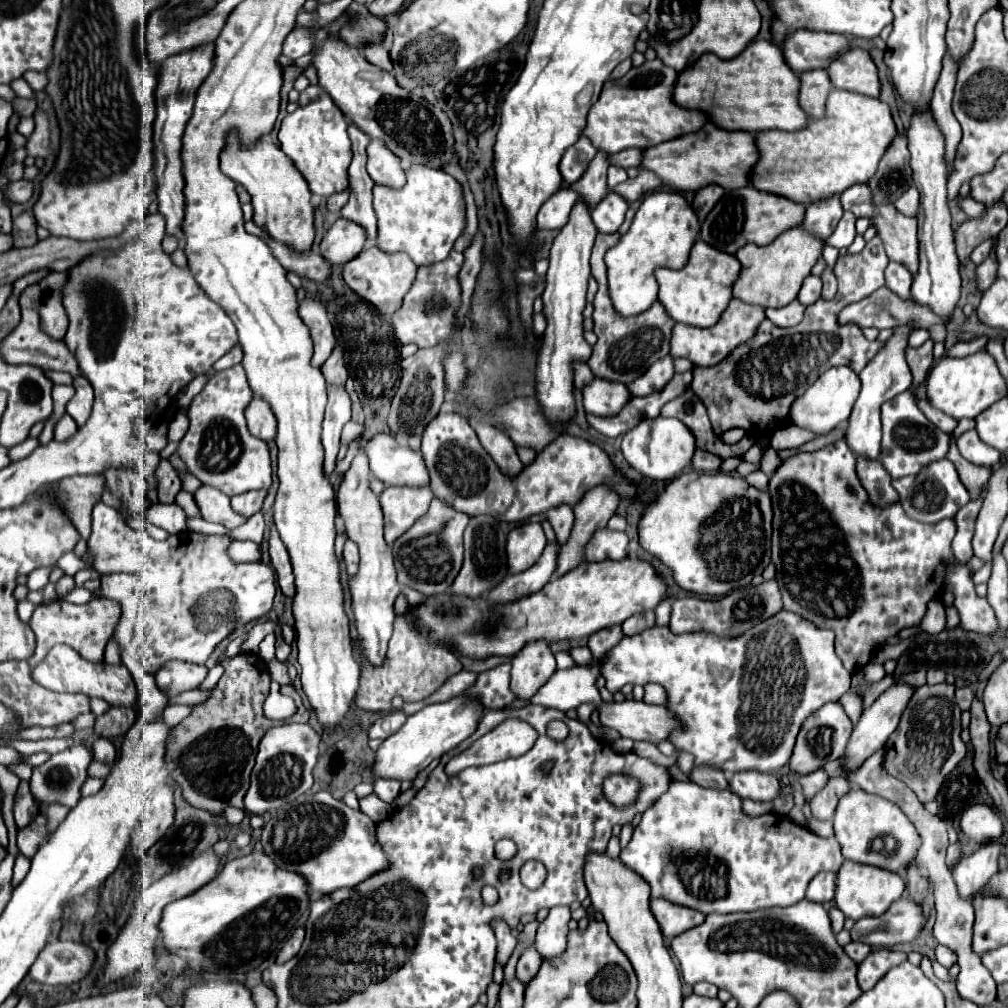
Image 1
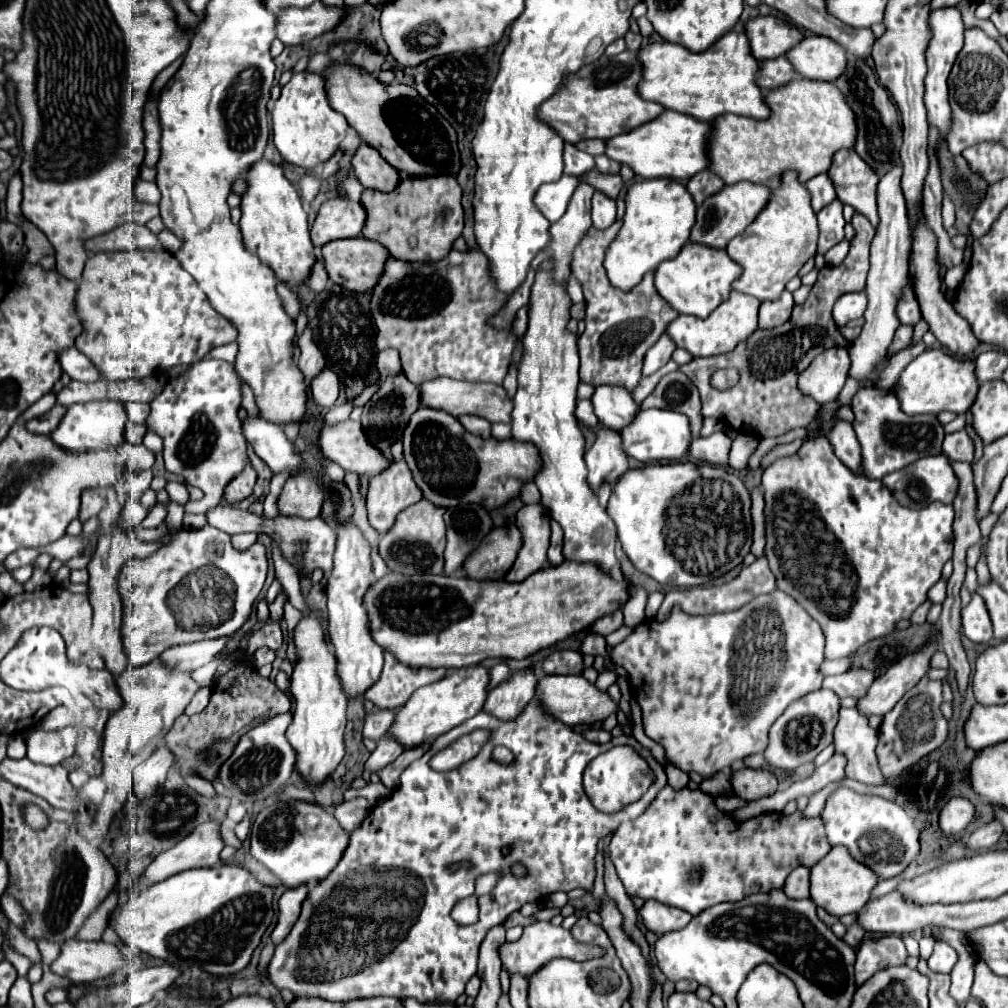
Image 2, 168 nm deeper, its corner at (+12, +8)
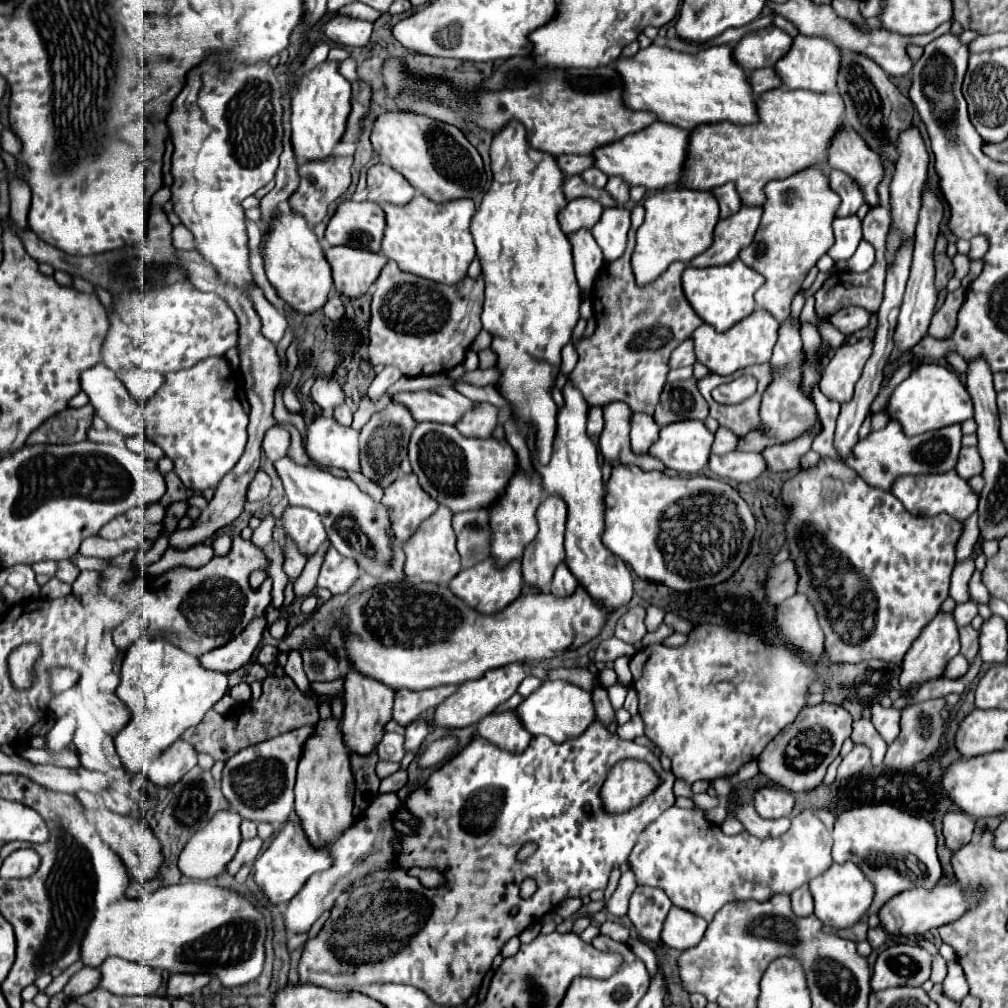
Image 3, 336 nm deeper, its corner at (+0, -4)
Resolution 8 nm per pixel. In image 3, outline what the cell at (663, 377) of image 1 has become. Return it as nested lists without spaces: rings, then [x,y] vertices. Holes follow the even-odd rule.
[[[687,339],[683,341],[669,357],[669,367],[671,369],[677,369],[677,367],[687,367],[687,365],[693,365],[697,359],[695,359],[695,353],[693,353],[693,341]]]

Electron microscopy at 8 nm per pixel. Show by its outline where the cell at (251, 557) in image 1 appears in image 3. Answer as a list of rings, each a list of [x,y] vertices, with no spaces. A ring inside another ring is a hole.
[[[265,515],[261,519],[261,525],[253,531],[253,537],[251,537],[251,541],[255,543],[255,547],[263,549],[265,545],[269,545],[271,533],[273,533],[273,525],[275,525],[275,517],[273,515]]]

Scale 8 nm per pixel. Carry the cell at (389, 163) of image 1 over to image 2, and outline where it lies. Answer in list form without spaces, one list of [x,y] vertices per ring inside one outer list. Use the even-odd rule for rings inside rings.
[[[361,143],[357,153],[353,155],[353,171],[355,177],[367,189],[377,191],[393,191],[399,185],[399,171],[391,167],[379,153],[367,143]]]

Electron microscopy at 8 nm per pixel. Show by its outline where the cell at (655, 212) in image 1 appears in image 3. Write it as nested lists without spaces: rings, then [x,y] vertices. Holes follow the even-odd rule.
[[[687,187],[663,189],[663,191],[649,195],[643,201],[643,207],[645,207],[645,221],[637,229],[637,245],[635,245],[635,251],[631,257],[631,267],[633,267],[633,275],[635,275],[637,285],[647,285],[647,283],[655,281],[673,261],[691,263],[693,257],[707,251],[709,245],[713,243],[713,227],[719,221],[719,205],[717,205],[711,191],[693,191]]]

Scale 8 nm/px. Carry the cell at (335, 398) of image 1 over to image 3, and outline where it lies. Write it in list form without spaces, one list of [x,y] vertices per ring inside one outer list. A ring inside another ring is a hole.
[[[289,505],[285,509],[281,521],[283,521],[285,533],[295,539],[299,551],[307,557],[311,557],[327,541],[323,523],[319,521],[319,515],[311,509]]]

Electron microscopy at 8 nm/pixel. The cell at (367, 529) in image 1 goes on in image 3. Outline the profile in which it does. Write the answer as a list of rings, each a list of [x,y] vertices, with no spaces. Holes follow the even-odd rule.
[[[349,669],[345,675],[345,691],[343,691],[343,737],[351,751],[359,755],[369,755],[375,745],[385,735],[383,727],[391,721],[391,709],[393,709],[393,697],[395,691],[389,687],[383,687],[383,683],[363,677],[355,673],[355,669]]]

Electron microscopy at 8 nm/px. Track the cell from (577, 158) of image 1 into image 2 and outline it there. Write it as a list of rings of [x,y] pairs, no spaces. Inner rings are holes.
[[[565,143],[565,155],[563,155],[563,159],[565,159],[565,173],[567,175],[579,177],[579,175],[583,175],[583,173],[587,173],[587,171],[591,171],[595,167],[595,159],[591,155],[579,151],[571,143]]]

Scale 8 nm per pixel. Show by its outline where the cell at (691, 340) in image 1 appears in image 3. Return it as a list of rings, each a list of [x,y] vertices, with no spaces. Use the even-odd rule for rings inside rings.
[[[755,309],[755,313],[751,313],[751,317],[745,317],[743,321],[739,321],[739,325],[733,325],[725,333],[717,333],[715,329],[711,329],[711,325],[703,323],[699,329],[695,329],[695,333],[691,337],[695,343],[697,361],[703,363],[705,367],[709,367],[709,371],[719,373],[719,375],[729,375],[729,373],[735,373],[737,369],[749,367],[749,365],[767,363],[771,359],[771,351],[777,341],[777,327],[779,327],[777,319],[771,313],[767,313],[765,309]]]

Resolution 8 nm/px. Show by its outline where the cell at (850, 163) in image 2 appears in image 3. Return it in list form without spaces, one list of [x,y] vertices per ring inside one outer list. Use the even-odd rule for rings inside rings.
[[[845,127],[831,143],[829,165],[847,173],[859,185],[869,207],[879,207],[877,187],[885,177],[885,167],[879,155],[867,149],[867,143],[851,127]]]

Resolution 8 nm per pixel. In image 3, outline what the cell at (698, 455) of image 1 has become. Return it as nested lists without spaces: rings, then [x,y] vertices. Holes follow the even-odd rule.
[[[727,453],[727,455],[711,455],[709,469],[721,479],[731,479],[737,483],[749,483],[757,479],[765,471],[765,461],[759,453]]]

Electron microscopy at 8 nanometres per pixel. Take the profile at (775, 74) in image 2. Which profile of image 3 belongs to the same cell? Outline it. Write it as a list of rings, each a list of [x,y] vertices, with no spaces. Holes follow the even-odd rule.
[[[773,67],[751,71],[749,79],[751,79],[751,87],[753,87],[755,95],[763,95],[765,91],[771,91],[771,89],[777,89],[783,85],[781,77],[777,75],[777,71]]]

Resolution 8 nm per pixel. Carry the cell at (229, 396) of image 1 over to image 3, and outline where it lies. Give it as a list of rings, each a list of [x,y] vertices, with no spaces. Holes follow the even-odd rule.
[[[211,357],[191,369],[169,373],[167,383],[145,403],[143,415],[141,435],[163,449],[187,489],[215,489],[243,455],[249,417],[241,407],[237,379],[225,357]]]

